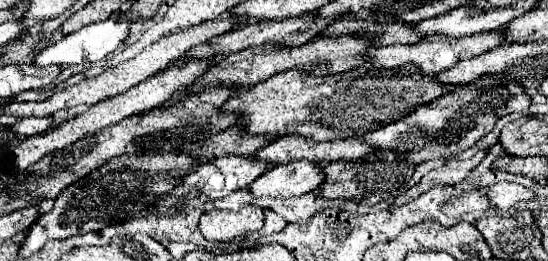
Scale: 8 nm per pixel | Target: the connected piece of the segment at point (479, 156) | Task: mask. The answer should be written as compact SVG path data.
M479 150L479 152L477 152L473 158L469 158L469 160L451 160L449 164L443 164L441 168L437 168L437 170L429 172L427 176L423 176L421 182L415 184L411 190L415 190L415 196L419 196L419 194L431 190L431 188L437 186L437 184L457 184L457 182L461 182L463 178L467 178L467 174L469 174L475 166L481 164L481 160L485 158L485 154L487 154L487 150Z

